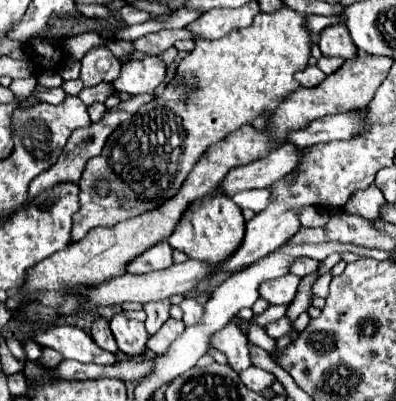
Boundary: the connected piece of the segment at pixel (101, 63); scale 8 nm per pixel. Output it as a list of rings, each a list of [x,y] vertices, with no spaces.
[[[106,44],[94,46],[84,54],[80,78],[84,86],[96,86],[100,82],[114,82],[120,74],[120,60],[106,48]]]

